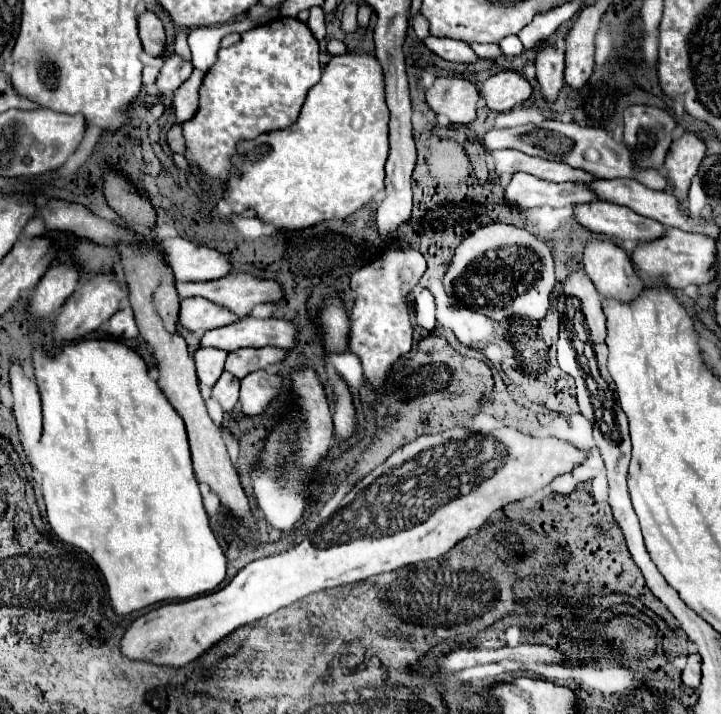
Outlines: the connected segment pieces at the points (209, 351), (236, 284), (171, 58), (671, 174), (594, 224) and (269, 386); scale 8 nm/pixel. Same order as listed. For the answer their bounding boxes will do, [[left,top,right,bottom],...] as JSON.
[[195,347,227,387],[177,273,283,317],[157,53,193,95],[663,131,705,197],[575,201,665,253],[241,371,283,415]]

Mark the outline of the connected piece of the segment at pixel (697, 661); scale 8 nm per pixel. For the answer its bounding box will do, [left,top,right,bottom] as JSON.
[683,653,701,687]

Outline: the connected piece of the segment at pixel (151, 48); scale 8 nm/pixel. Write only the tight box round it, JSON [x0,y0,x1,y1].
[139,11,165,57]

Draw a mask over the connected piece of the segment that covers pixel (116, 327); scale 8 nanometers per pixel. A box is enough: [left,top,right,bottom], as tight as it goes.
[107,307,139,339]

